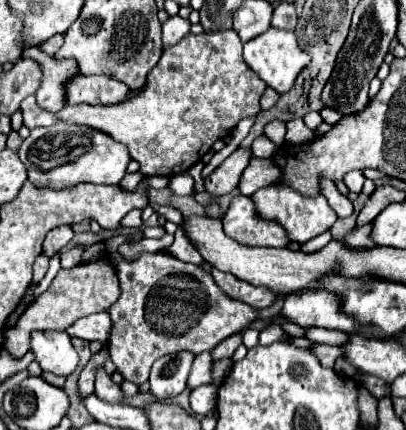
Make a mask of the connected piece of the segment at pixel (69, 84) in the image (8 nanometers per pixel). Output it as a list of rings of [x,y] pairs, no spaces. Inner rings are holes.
[[[74,75],[64,83],[64,91],[68,105],[114,105],[122,103],[130,89],[110,77]]]

